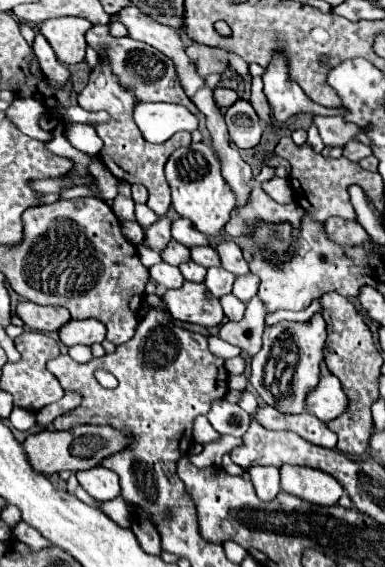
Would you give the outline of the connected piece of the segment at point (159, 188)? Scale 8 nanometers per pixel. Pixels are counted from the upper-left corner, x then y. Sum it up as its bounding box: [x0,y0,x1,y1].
[79,55,191,217]

